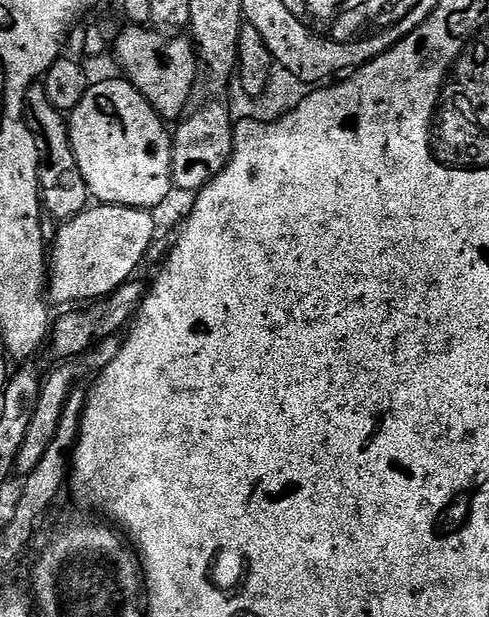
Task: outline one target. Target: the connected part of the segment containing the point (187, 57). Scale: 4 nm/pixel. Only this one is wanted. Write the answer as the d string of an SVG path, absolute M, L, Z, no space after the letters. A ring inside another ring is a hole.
M130 25L127 28L118 35L118 59L126 70L125 78L133 83L159 115L181 116L187 110L186 102L194 91L194 78L200 75L200 60L193 42L189 38L181 39L178 36L181 34L163 33L146 25Z

